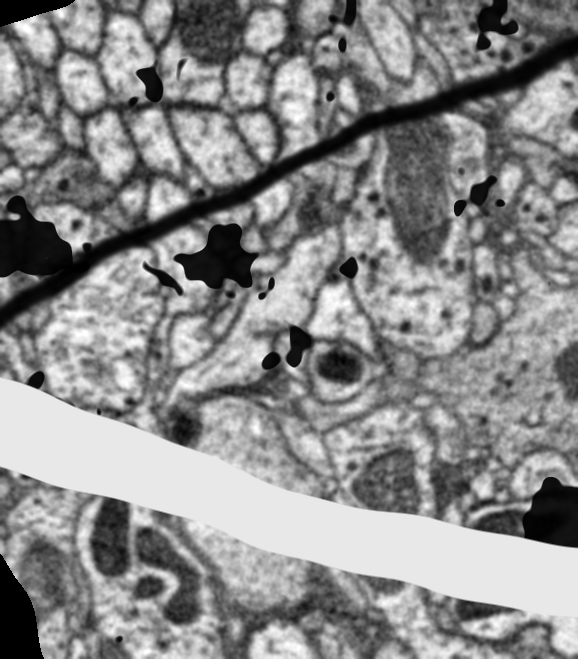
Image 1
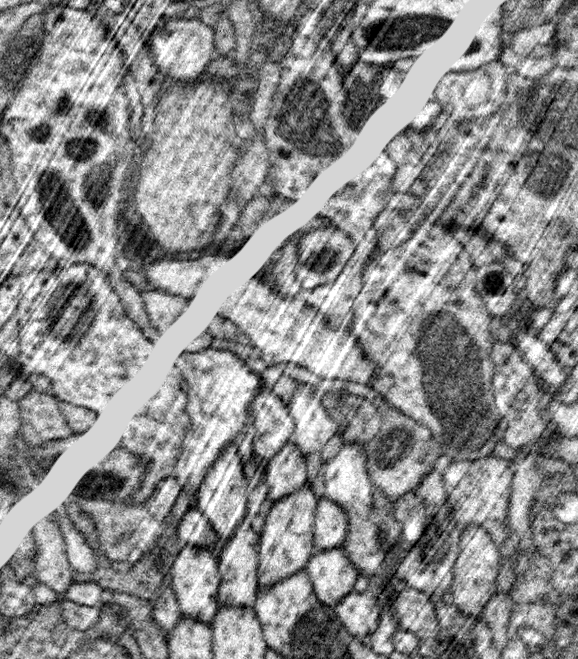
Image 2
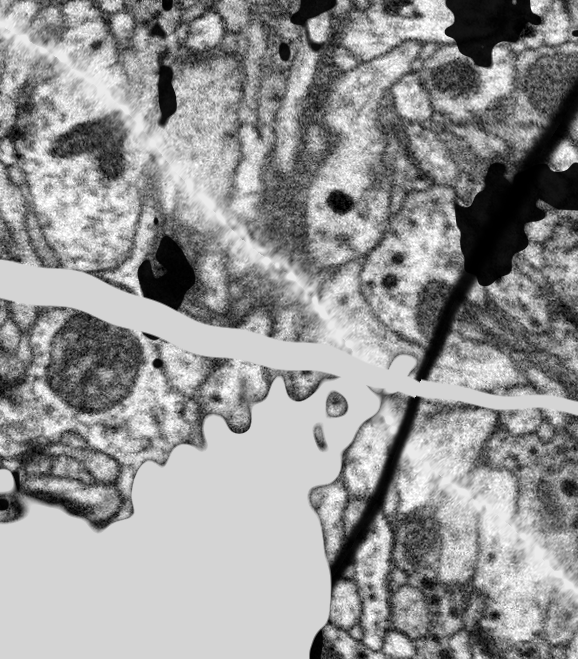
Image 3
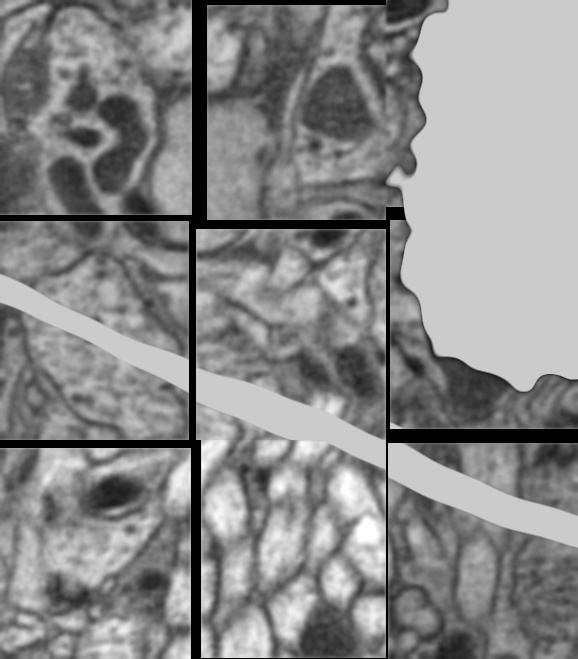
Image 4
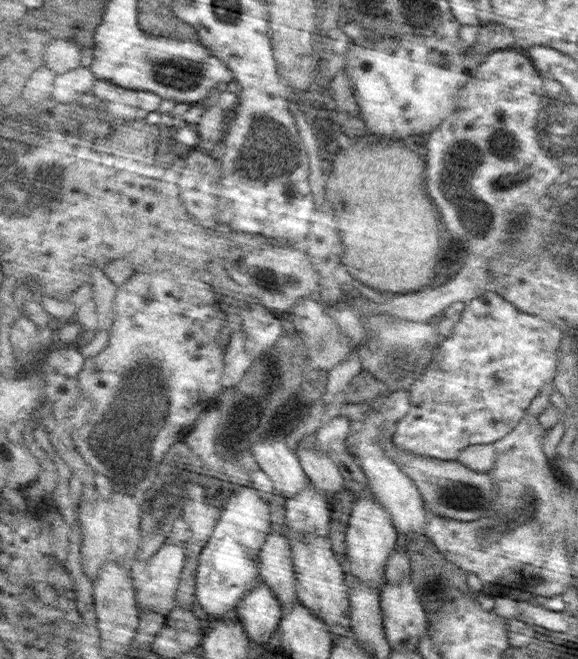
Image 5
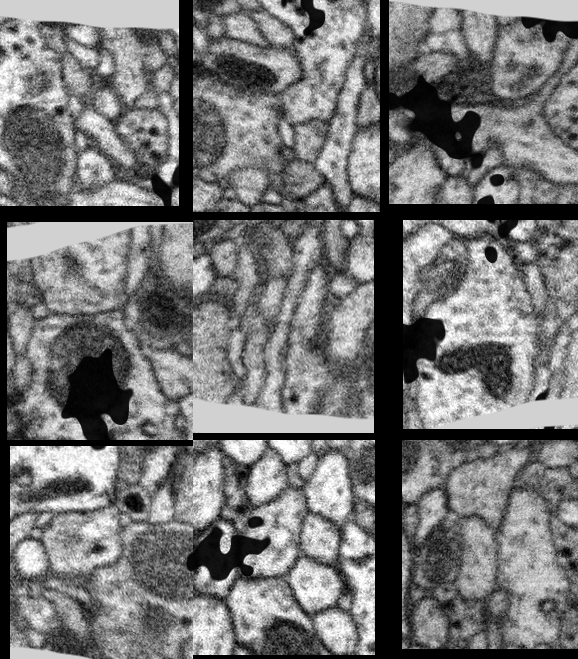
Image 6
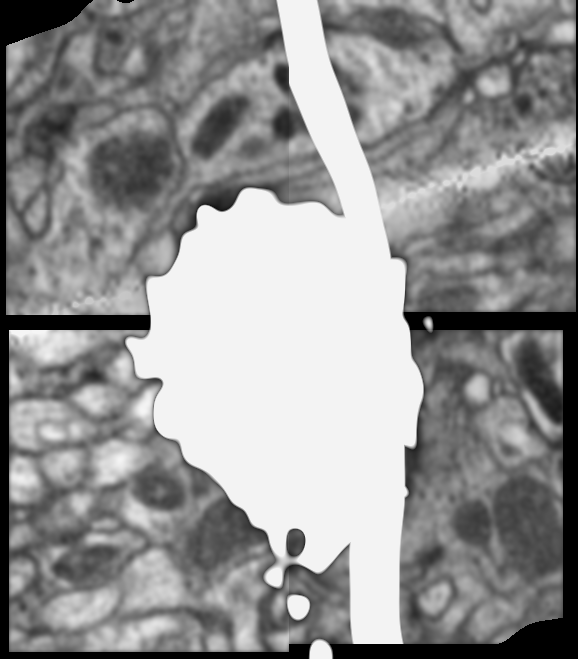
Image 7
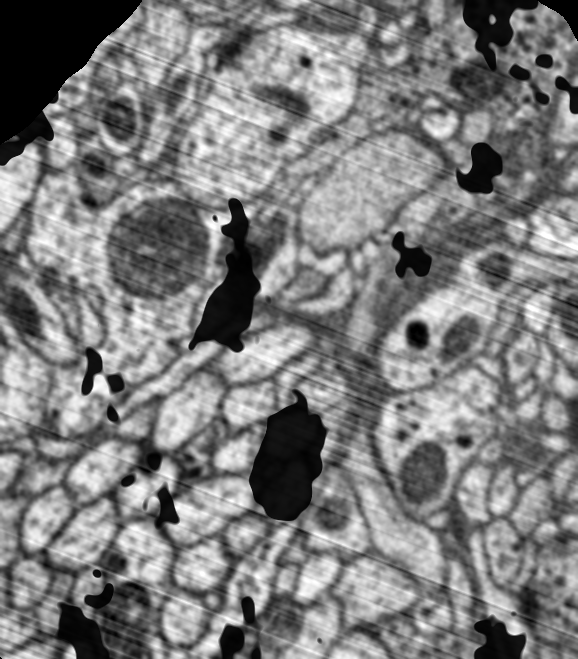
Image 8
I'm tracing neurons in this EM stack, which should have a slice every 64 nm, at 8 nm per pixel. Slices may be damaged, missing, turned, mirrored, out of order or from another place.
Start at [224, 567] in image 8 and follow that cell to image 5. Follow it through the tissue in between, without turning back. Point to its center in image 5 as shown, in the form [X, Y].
[259, 614]

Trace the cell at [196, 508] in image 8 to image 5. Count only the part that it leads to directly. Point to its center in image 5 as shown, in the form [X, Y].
[323, 588]

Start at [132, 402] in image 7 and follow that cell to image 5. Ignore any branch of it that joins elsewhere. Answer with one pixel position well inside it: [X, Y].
[280, 466]

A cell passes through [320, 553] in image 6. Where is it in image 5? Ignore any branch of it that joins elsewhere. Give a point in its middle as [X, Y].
[276, 570]

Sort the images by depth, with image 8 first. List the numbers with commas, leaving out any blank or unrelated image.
8, 3, 6, 7, 2, 1, 4, 5

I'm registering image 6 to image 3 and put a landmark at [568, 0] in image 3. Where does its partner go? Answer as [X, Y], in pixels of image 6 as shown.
[179, 476]

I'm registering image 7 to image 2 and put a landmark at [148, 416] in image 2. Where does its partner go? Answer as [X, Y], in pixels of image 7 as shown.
[71, 254]

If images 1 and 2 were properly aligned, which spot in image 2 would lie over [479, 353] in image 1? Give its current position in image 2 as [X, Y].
[459, 224]

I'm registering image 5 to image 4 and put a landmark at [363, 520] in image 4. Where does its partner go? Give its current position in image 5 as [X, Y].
[231, 543]

